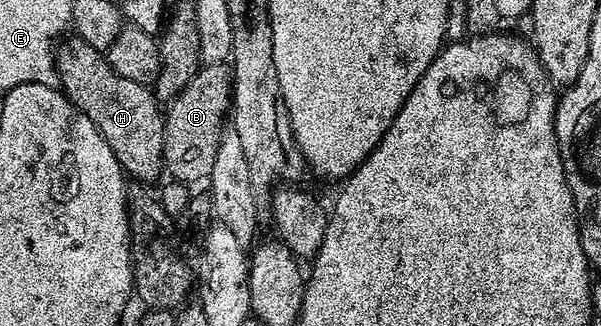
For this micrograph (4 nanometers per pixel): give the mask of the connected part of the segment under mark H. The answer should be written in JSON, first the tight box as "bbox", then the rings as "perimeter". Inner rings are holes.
{"bbox":[54,35,166,183],"perimeter":[[[77,35],[67,36],[61,44],[57,46],[54,61],[62,92],[80,112],[92,119],[123,170],[135,182],[154,183],[164,173],[162,152],[166,126],[164,109],[155,96],[155,90],[118,75],[96,47],[84,43],[84,39]]]}

